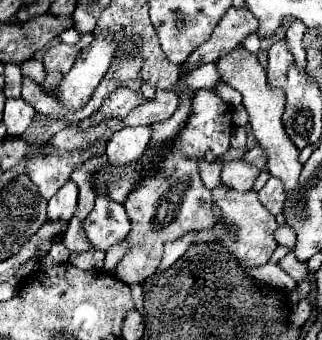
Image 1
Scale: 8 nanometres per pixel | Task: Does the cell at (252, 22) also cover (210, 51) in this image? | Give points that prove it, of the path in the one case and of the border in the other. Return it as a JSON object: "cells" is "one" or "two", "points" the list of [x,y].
{"cells":"one","points":[[229,34]]}

